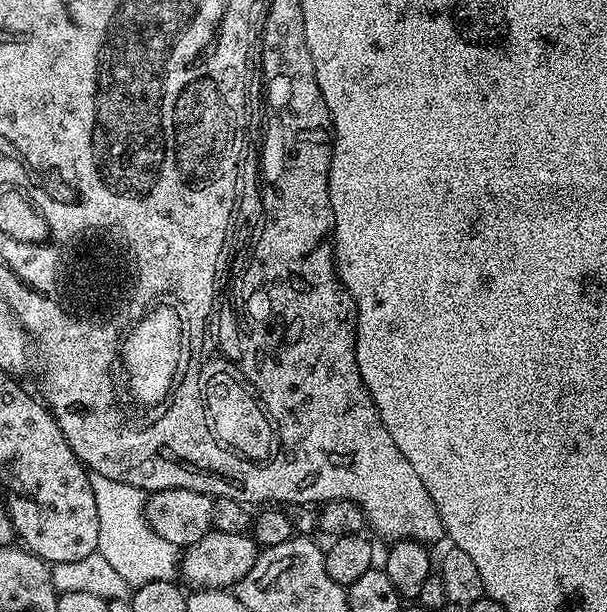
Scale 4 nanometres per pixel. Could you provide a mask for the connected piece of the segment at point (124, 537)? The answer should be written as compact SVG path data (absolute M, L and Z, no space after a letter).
M91 471L90 477L93 501L97 501L98 554L113 565L115 572L121 573L132 589L174 576L179 571L181 551L150 528L144 511L148 496L140 487L125 485L123 479L114 479L101 471Z

